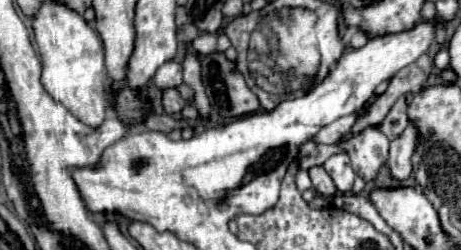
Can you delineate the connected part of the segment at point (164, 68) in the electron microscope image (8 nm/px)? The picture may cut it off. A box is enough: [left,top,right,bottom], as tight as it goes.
[153,61,183,91]

